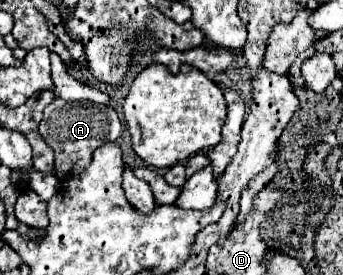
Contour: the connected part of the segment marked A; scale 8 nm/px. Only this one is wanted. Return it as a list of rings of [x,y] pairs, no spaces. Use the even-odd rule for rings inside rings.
[[[54,98],[54,102],[44,110],[40,134],[56,154],[56,172],[68,172],[68,176],[74,176],[88,166],[92,152],[98,146],[102,146],[106,140],[118,140],[118,136],[122,134],[122,124],[118,120],[118,114],[110,106],[100,106],[86,100],[68,102],[62,98]]]

